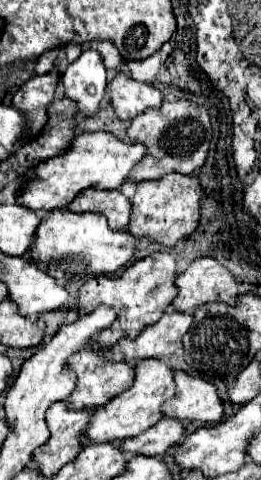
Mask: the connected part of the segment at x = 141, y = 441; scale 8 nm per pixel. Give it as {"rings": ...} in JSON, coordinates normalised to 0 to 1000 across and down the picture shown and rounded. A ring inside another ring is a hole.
{"rings":[[[621,869],[590,890],[567,898],[498,910],[467,923],[467,935],[483,948],[498,944],[536,944],[536,948],[582,948],[582,952],[621,952],[651,931],[682,927],[705,910],[705,885],[682,873],[659,869]]]}

